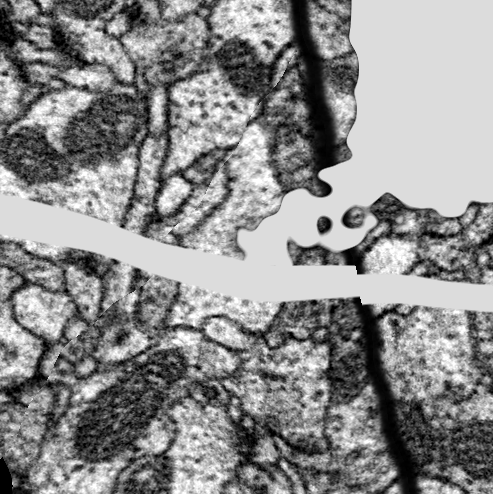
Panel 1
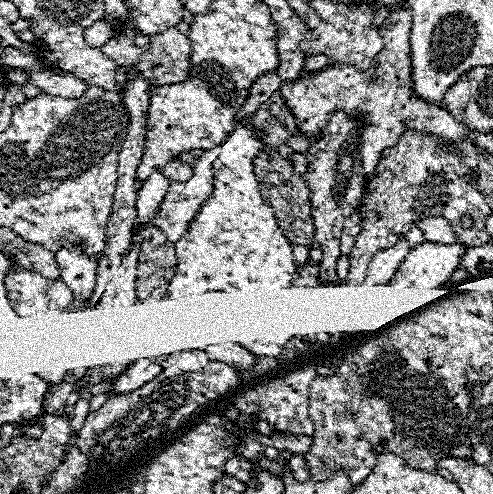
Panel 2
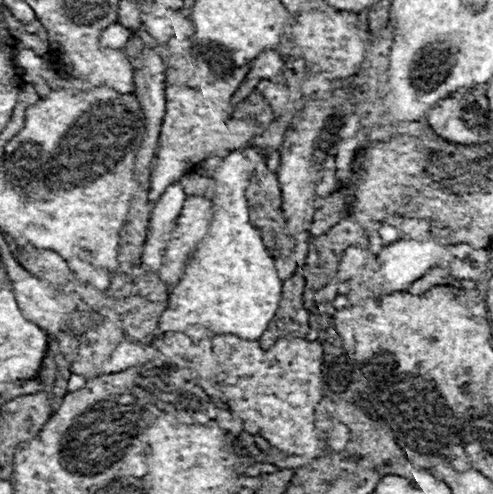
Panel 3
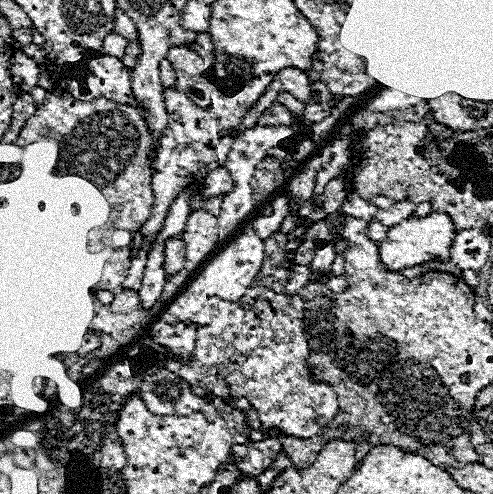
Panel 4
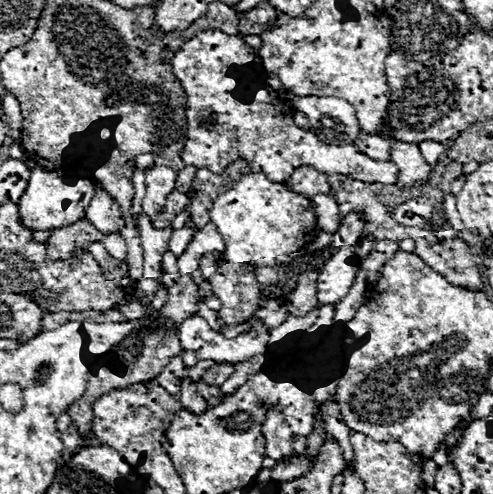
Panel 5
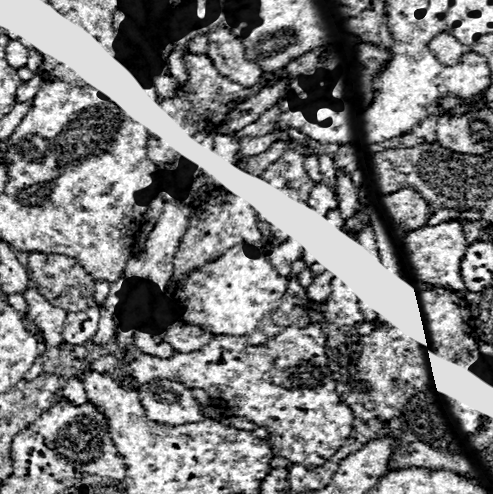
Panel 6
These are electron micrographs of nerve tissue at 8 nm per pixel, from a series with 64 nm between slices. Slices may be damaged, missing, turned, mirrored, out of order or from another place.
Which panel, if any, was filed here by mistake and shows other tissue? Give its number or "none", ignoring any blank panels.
none

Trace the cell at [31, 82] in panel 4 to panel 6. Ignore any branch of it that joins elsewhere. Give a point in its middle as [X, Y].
[17, 53]

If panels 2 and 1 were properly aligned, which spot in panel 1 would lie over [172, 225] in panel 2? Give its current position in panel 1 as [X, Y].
[184, 228]

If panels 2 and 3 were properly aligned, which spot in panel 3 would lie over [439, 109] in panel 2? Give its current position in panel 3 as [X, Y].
[418, 123]

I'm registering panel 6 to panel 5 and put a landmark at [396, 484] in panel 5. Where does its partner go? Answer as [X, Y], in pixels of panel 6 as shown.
[90, 17]

